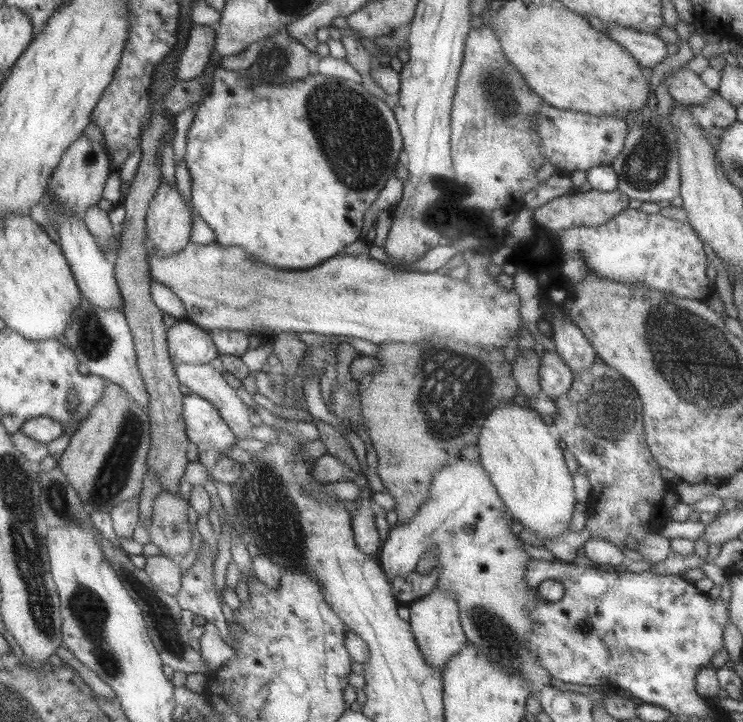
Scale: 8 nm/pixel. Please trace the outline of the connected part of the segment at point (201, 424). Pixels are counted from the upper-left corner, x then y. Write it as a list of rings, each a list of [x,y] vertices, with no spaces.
[[[189,392],[183,398],[183,419],[190,445],[197,446],[199,461],[205,465],[210,478],[222,484],[234,484],[242,476],[242,463],[232,460],[228,450],[236,446],[237,438],[232,429],[224,422],[220,411],[202,396]]]

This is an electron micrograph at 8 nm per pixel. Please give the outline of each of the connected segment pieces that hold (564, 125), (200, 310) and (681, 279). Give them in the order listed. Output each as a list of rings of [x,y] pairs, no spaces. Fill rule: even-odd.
[[[549,104],[546,108],[542,108],[542,116],[538,116],[536,124],[538,124],[539,137],[543,144],[541,147],[543,148],[545,163],[555,164],[559,168],[557,174],[564,174],[564,172],[572,173],[575,170],[587,171],[600,164],[611,165],[625,147],[625,140],[629,133],[628,124],[623,118],[616,118],[615,116],[594,116],[587,112],[562,110]]]
[[[218,242],[212,244],[200,246],[189,243],[182,252],[174,254],[170,257],[160,257],[154,253],[154,248],[150,248],[148,244],[148,266],[150,270],[150,276],[152,280],[158,280],[160,284],[164,283],[164,286],[168,286],[182,302],[186,312],[187,320],[196,324],[200,328],[212,333],[214,330],[240,330],[251,332],[252,334],[263,335],[265,333],[272,332],[315,332],[316,334],[325,334],[328,336],[352,336],[352,338],[362,338],[362,340],[368,340],[377,345],[381,345],[384,342],[398,342],[398,343],[421,343],[428,340],[430,336],[438,334],[438,336],[448,336],[456,340],[458,343],[469,344],[470,347],[486,348],[486,352],[494,351],[494,348],[503,348],[508,344],[508,341],[517,337],[519,330],[523,327],[524,320],[520,315],[520,298],[516,294],[515,290],[504,290],[498,282],[496,277],[490,275],[487,270],[488,265],[492,263],[490,254],[480,254],[480,252],[466,252],[464,258],[466,263],[470,267],[468,275],[464,280],[454,280],[449,275],[445,275],[441,271],[434,272],[418,272],[418,271],[400,271],[392,270],[382,262],[371,258],[369,253],[360,254],[358,256],[337,255],[336,257],[326,260],[324,263],[318,265],[318,267],[294,270],[294,271],[282,271],[278,268],[270,268],[270,266],[264,266],[264,264],[254,264],[246,252],[241,247],[220,247]]]
[[[628,207],[602,226],[568,228],[556,233],[560,235],[559,244],[565,257],[582,254],[587,271],[604,279],[622,285],[644,285],[652,291],[702,303],[707,303],[717,293],[706,274],[708,262],[704,244],[689,222],[684,224],[660,213],[647,214],[642,209]]]

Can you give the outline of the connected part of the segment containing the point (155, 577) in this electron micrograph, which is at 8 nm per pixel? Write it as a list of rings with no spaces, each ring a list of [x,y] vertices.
[[[166,555],[146,556],[144,570],[152,582],[164,592],[175,596],[181,589],[182,570],[178,563]]]

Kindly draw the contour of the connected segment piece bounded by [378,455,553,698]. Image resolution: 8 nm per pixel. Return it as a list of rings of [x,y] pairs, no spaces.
[[[460,455],[460,458],[446,463],[433,472],[429,497],[407,523],[390,528],[389,536],[381,547],[378,559],[391,582],[396,575],[406,576],[414,571],[422,555],[431,546],[437,546],[435,556],[439,566],[437,585],[453,594],[458,607],[460,624],[467,640],[475,646],[478,654],[487,656],[506,674],[517,674],[523,680],[527,680],[530,697],[540,698],[541,690],[551,685],[550,680],[553,676],[539,663],[539,658],[529,643],[531,630],[533,630],[531,610],[537,605],[539,598],[527,583],[526,571],[531,557],[526,553],[525,544],[520,537],[514,534],[511,526],[508,525],[507,511],[481,459],[468,460]]]

